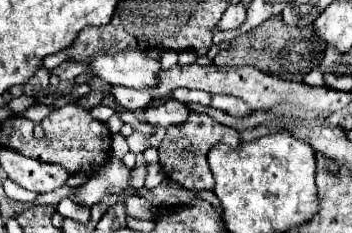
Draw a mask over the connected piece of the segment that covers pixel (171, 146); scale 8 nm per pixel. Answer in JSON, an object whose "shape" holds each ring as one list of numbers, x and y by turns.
{"shape":[[190,111,190,121,180,123,180,125,170,125,166,129,166,137,162,141,162,145,158,147,160,153,160,165,164,167,166,175,180,183,186,189,192,191,202,191,202,189,212,189,214,187,214,179,212,173,208,169,208,161,206,161,206,153,212,145,216,143,226,143,230,147,240,145,240,137,238,131,234,131,232,127,220,125,218,121,214,121,210,115,206,113,194,113]]}

